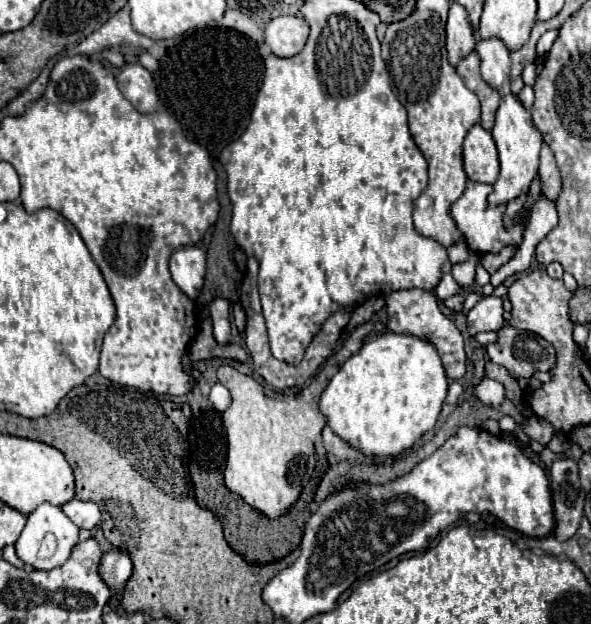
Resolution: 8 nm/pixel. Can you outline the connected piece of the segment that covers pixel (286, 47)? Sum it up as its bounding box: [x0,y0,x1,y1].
[265,16,309,58]

